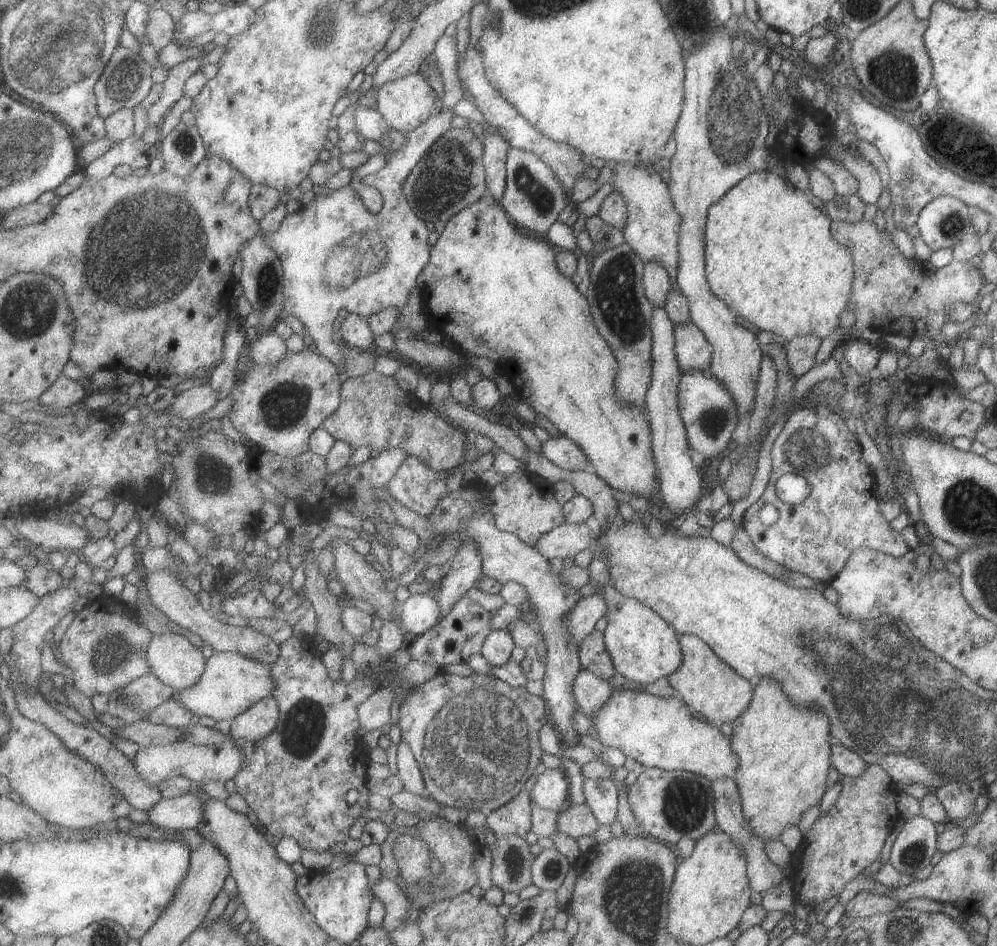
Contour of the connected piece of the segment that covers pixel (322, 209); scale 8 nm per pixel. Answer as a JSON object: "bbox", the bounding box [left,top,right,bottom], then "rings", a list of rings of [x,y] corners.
{"bbox":[266,107,455,380],"rings":[[[451,107],[435,113],[425,124],[407,133],[406,145],[401,150],[392,152],[381,170],[361,179],[364,184],[381,192],[383,205],[378,213],[369,212],[363,198],[348,184],[328,196],[315,196],[311,203],[301,206],[294,213],[289,213],[277,232],[266,236],[266,242],[282,260],[286,274],[284,315],[291,314],[302,321],[308,335],[314,340],[314,349],[338,366],[343,380],[349,379],[346,374],[347,357],[344,355],[344,348],[335,346],[335,343],[329,340],[331,324],[335,322],[337,312],[345,308],[349,313],[359,313],[368,318],[391,307],[405,310],[413,288],[421,287],[423,272],[432,257],[429,228],[426,222],[415,214],[414,208],[407,200],[404,186],[411,171],[431,146],[451,130],[453,118],[455,112]]]}

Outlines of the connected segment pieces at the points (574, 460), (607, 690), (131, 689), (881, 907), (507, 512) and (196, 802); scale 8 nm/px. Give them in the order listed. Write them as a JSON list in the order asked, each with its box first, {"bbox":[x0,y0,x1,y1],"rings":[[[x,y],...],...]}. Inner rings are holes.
[{"bbox":[540,435,589,471],"rings":[[[565,435],[551,437],[540,444],[540,454],[566,471],[583,471],[589,464],[583,451]]]},{"bbox":[573,669,612,717],"rings":[[[579,669],[575,675],[573,682],[574,701],[577,708],[586,717],[598,711],[598,708],[608,700],[612,691],[612,686],[605,679],[592,672]]]},{"bbox":[111,672,175,724],"rings":[[[149,672],[123,690],[111,694],[111,714],[129,724],[145,719],[160,704],[174,698],[175,688]]]},{"bbox":[843,892,898,921],"rings":[[[860,892],[848,900],[843,908],[844,915],[850,921],[858,918],[867,918],[877,913],[886,913],[897,908],[898,899],[883,895],[874,895],[869,892]]]},{"bbox":[489,470,564,547],"rings":[[[524,470],[505,475],[507,476],[501,482],[490,488],[489,508],[495,515],[499,530],[514,534],[530,547],[535,547],[537,539],[542,534],[564,522],[562,501],[553,497],[552,484],[536,474]]]},{"bbox":[145,790,206,831],"rings":[[[192,790],[189,794],[179,798],[163,798],[154,806],[153,810],[149,809],[145,813],[148,816],[148,822],[172,831],[196,829],[206,816],[204,801],[199,790],[197,792]]]}]

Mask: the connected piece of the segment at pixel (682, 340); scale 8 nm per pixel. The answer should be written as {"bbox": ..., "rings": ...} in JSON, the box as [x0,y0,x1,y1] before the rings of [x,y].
{"bbox":[674,322,712,375],"rings":[[[691,322],[674,327],[674,353],[683,375],[685,371],[703,371],[709,366],[712,348],[703,333]]]}

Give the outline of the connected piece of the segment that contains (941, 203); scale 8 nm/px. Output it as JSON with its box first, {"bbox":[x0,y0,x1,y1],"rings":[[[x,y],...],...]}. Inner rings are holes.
{"bbox":[915,195,976,251],"rings":[[[945,195],[930,200],[919,211],[915,222],[920,232],[920,238],[932,251],[940,248],[953,248],[965,235],[976,232],[970,221],[970,208],[959,199]]]}

